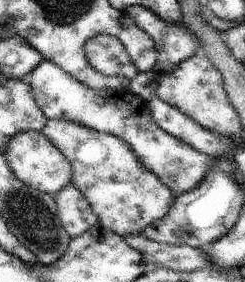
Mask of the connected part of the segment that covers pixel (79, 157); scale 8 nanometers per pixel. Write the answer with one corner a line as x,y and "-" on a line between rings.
48,120
41,133
71,162
72,180
70,183
75,185
89,202
91,211
97,215
99,223
105,228
112,229
123,239
129,235
143,234
150,223
167,215
171,205
175,203
176,197
171,189
139,163
137,155
123,139
65,120

